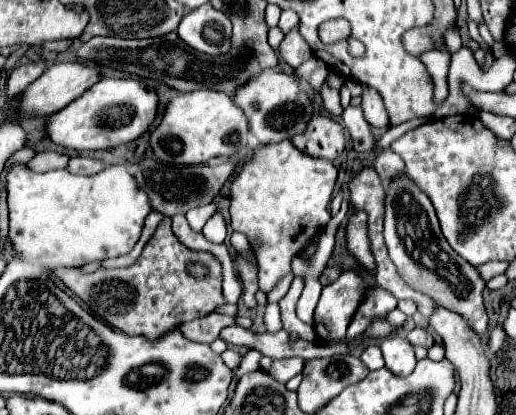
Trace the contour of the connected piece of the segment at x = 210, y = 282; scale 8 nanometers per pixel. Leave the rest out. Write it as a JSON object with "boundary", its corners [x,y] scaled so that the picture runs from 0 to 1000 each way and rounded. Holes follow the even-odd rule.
{"boundary":[[[326,523],[306,542],[302,561],[283,586],[267,629],[244,648],[190,648],[174,663],[155,658],[155,648],[109,648],[105,658],[124,677],[128,692],[136,692],[136,701],[143,701],[163,725],[163,735],[178,749],[186,769],[205,773],[209,783],[217,783],[221,793],[244,807],[279,807],[287,822],[302,822],[318,812],[326,798],[349,788],[349,778],[395,764],[411,754],[419,735],[434,730],[430,706],[426,706],[426,634],[407,610],[384,610],[384,605],[360,600],[329,552]],[[364,634],[380,634],[380,639],[391,634],[399,643],[399,663],[380,672],[360,643]]]}

